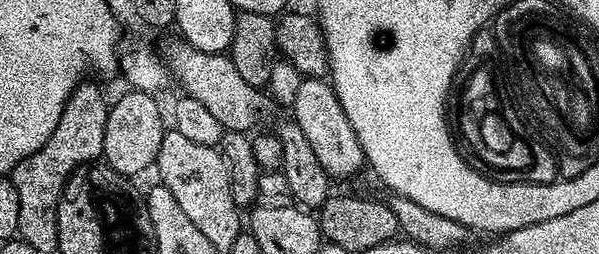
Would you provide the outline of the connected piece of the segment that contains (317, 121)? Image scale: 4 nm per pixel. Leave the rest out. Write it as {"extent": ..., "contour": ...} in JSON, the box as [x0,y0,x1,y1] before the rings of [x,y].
{"extent":[293,78,364,180],"contour":[[[304,78],[302,85],[297,89],[293,110],[293,122],[299,126],[301,133],[305,133],[314,156],[321,163],[321,169],[325,169],[327,176],[332,180],[351,179],[359,170],[364,170],[361,141],[357,141],[357,133],[353,133],[353,125],[349,125],[349,117],[345,117],[341,101],[337,101],[330,82]]]}

